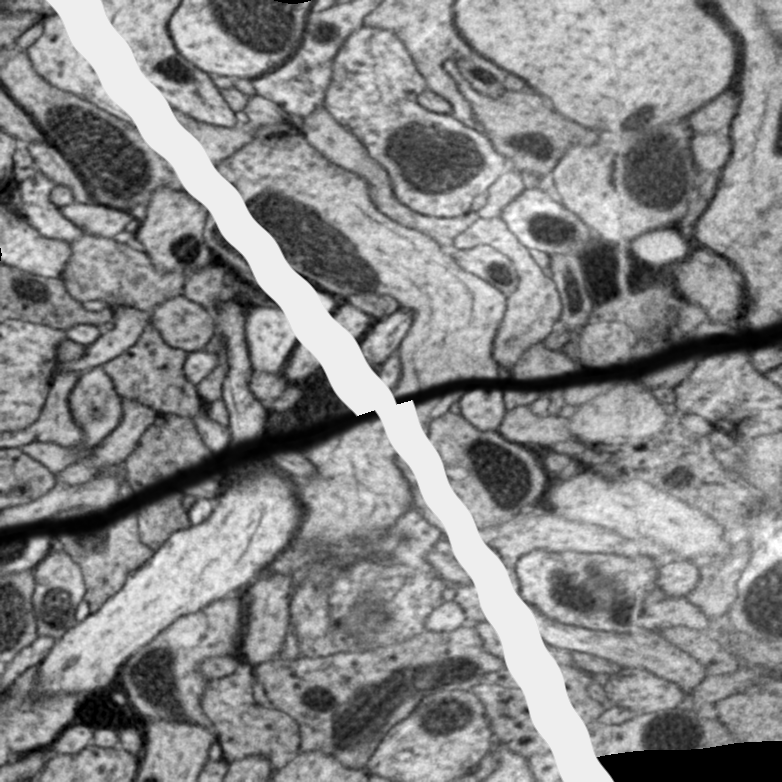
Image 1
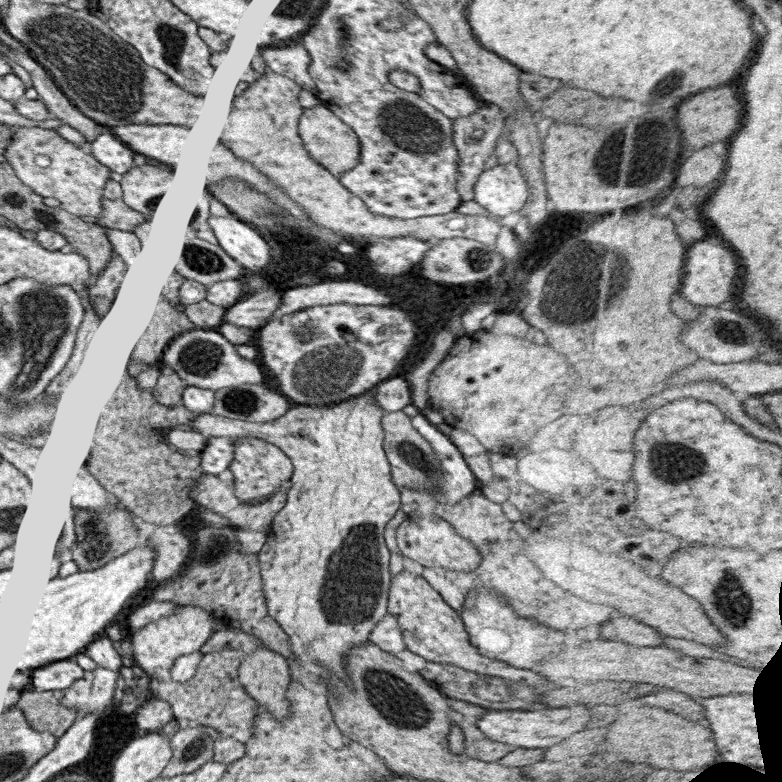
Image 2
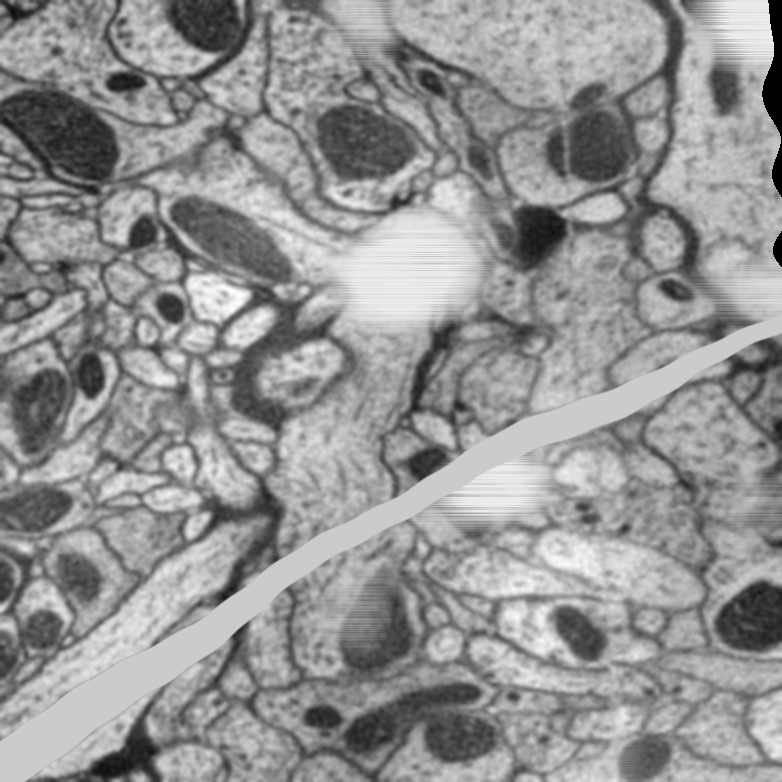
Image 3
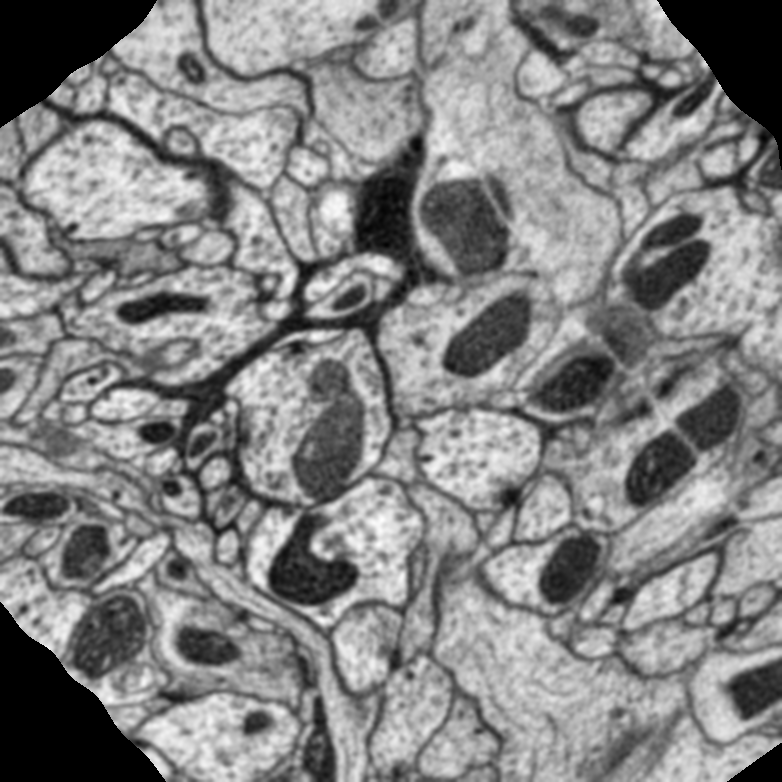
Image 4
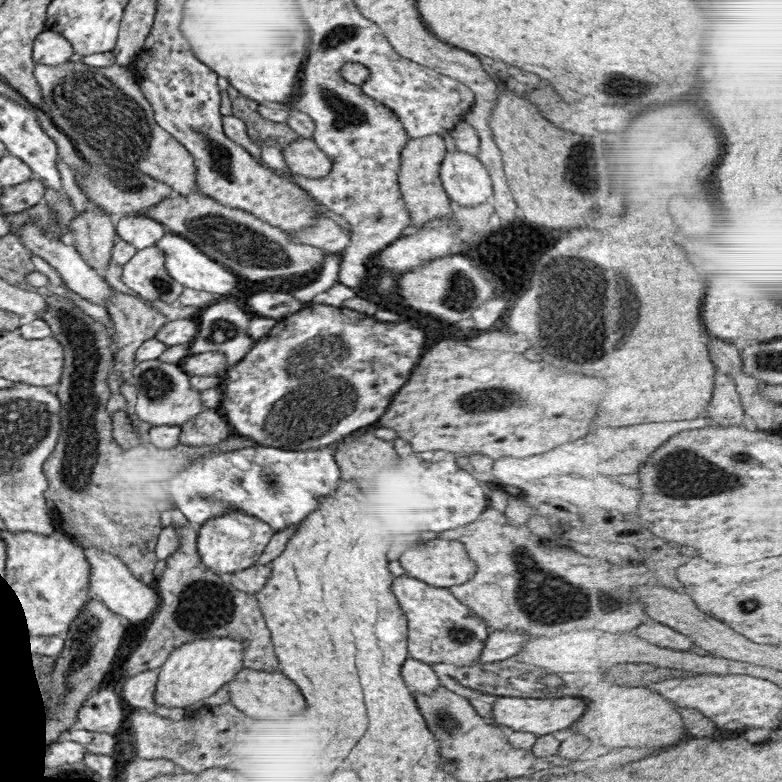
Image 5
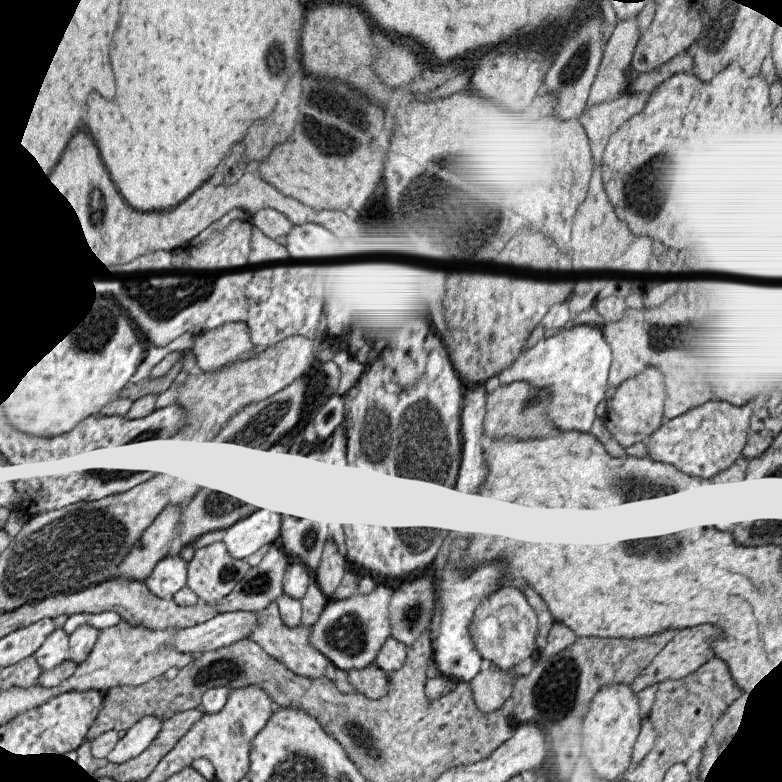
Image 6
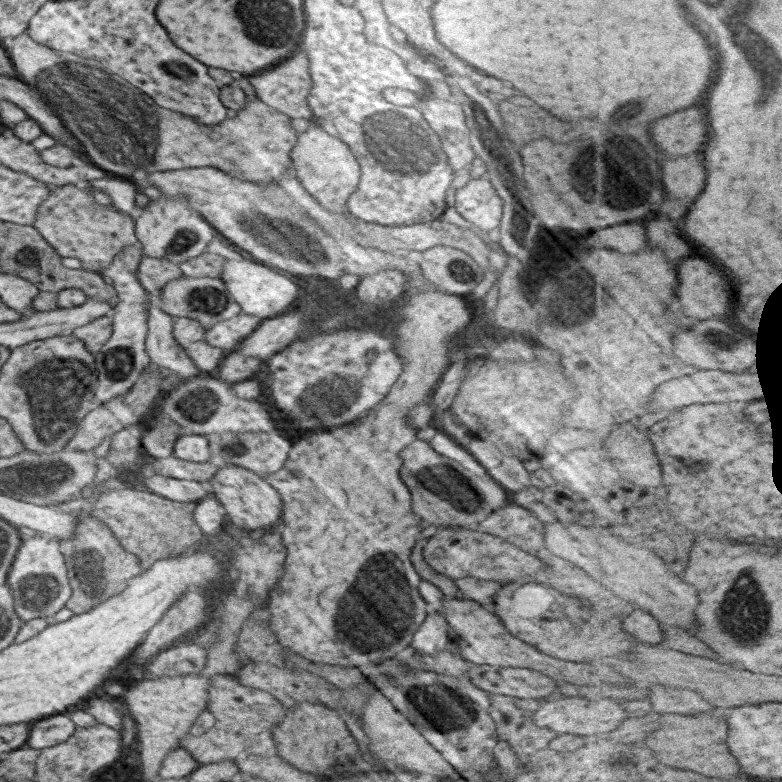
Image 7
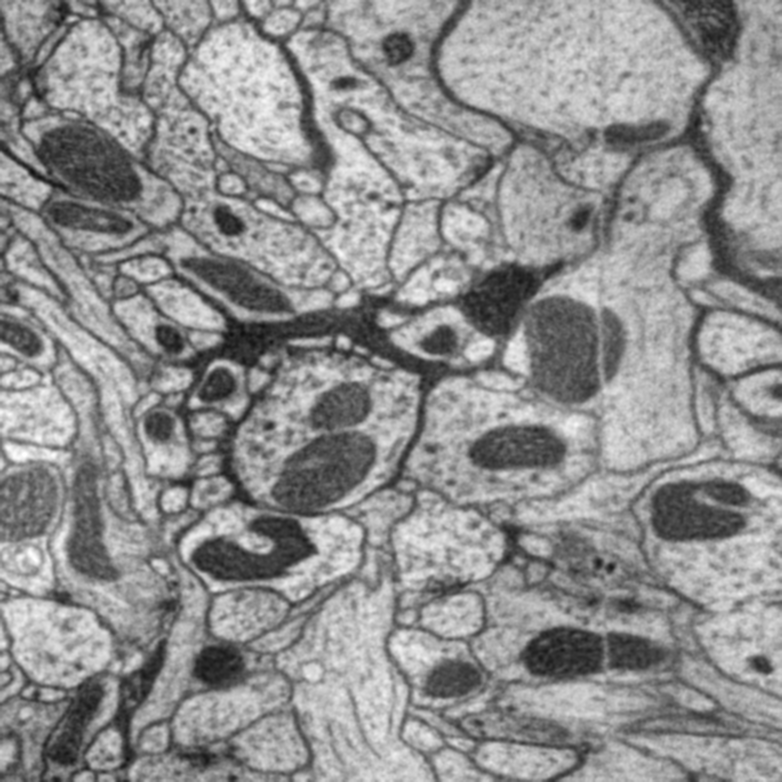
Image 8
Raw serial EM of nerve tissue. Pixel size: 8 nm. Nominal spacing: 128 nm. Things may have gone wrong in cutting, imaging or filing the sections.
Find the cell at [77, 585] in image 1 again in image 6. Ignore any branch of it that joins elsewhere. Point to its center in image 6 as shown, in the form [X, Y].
[301, 776]

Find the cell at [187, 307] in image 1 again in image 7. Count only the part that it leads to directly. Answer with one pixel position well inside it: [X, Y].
[154, 273]

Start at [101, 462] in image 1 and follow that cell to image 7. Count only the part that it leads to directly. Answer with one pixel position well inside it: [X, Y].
[121, 362]

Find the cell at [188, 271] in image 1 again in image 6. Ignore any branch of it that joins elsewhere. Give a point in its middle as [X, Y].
[212, 575]

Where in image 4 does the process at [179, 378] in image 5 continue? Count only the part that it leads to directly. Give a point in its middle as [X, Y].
[182, 495]

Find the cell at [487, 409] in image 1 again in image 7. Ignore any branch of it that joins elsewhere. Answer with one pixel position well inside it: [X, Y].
[443, 443]

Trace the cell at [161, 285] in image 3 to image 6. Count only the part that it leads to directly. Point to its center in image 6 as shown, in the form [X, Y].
[261, 584]

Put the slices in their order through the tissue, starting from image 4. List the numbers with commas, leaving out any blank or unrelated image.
4, 8, 5, 6, 2, 7, 3, 1

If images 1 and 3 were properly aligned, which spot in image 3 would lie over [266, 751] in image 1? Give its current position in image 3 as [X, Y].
[274, 771]

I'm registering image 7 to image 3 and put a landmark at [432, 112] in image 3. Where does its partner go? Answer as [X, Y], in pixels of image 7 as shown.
[468, 119]

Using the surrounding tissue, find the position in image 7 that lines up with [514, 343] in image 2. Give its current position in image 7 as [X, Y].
[515, 357]

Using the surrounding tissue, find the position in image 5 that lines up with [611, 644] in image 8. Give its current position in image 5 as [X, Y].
[600, 595]

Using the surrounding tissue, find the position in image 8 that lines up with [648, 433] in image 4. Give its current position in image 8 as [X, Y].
[579, 623]

